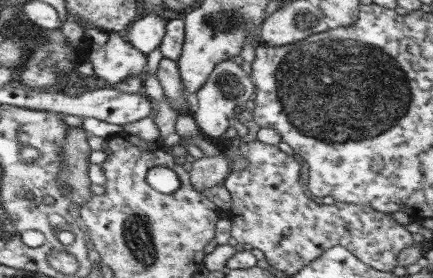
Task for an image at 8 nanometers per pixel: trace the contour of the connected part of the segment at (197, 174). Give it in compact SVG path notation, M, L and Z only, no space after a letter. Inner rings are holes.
M225 152L218 156L205 155L192 163L191 179L193 186L204 193L208 187L223 184L232 171L232 162Z

